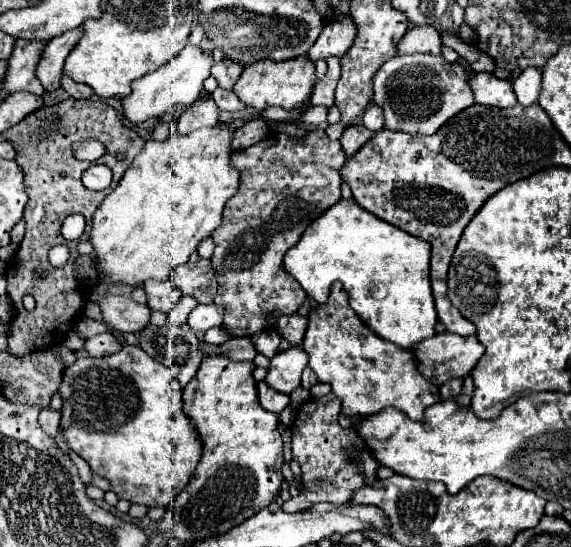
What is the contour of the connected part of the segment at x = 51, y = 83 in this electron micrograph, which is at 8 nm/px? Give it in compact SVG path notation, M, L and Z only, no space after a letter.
M78 26L74 30L68 30L64 34L52 38L48 42L48 46L44 48L40 66L36 68L36 76L46 90L56 90L60 86L60 74L62 74L64 60L72 52L72 48L78 44L82 34L84 34L84 28Z

